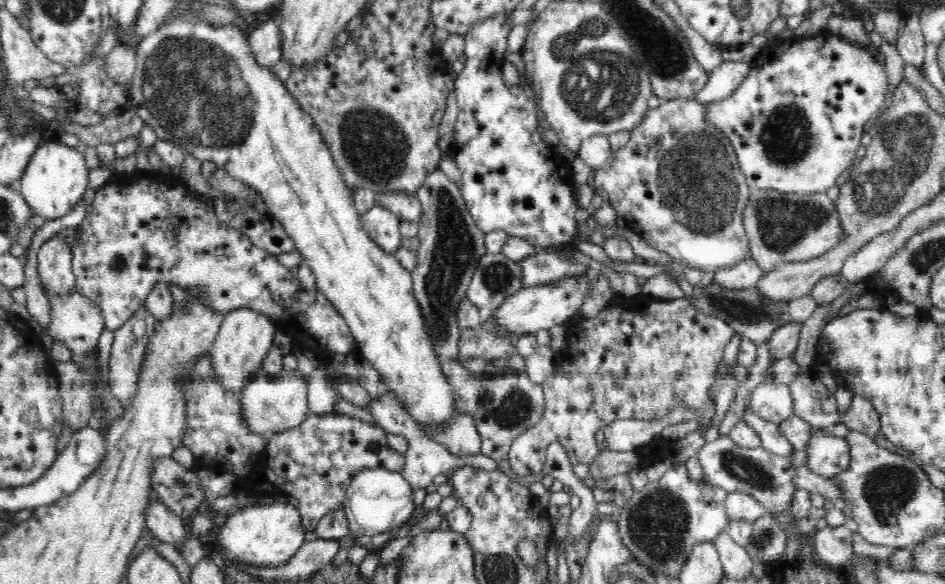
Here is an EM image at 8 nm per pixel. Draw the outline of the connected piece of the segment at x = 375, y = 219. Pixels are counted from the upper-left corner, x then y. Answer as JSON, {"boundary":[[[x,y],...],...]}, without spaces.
{"boundary":[[[372,206],[361,215],[361,223],[367,235],[382,249],[394,255],[400,246],[401,220],[383,206]]]}

